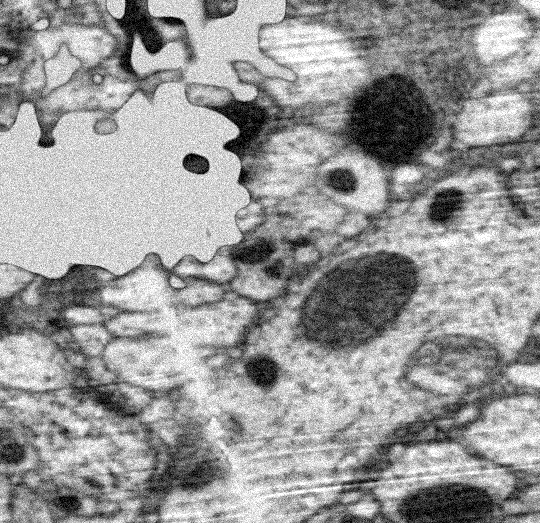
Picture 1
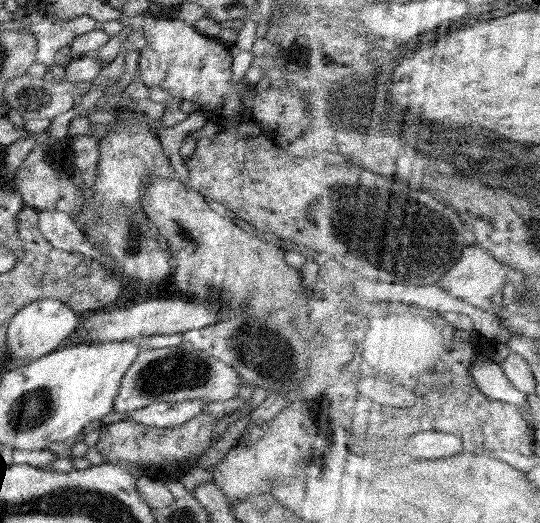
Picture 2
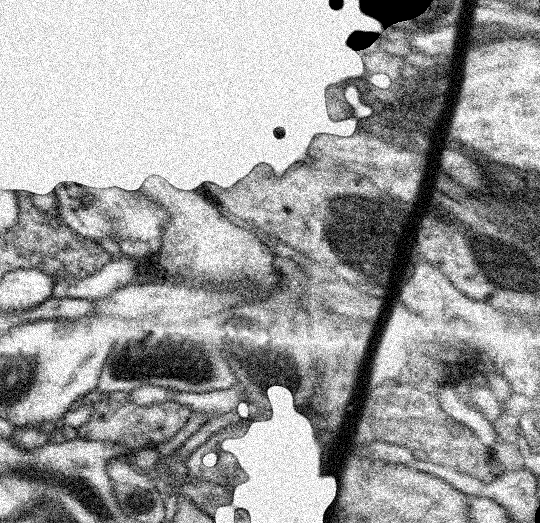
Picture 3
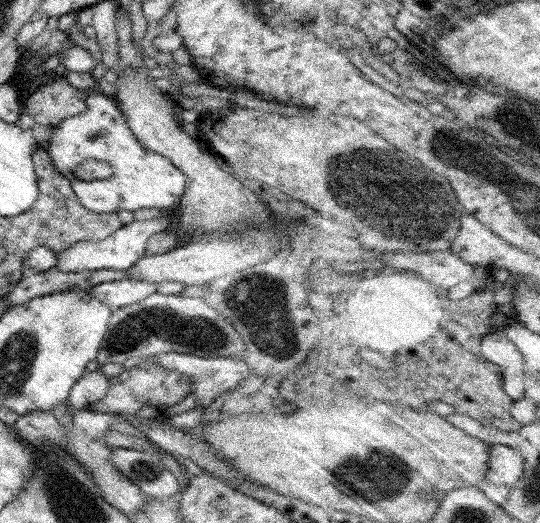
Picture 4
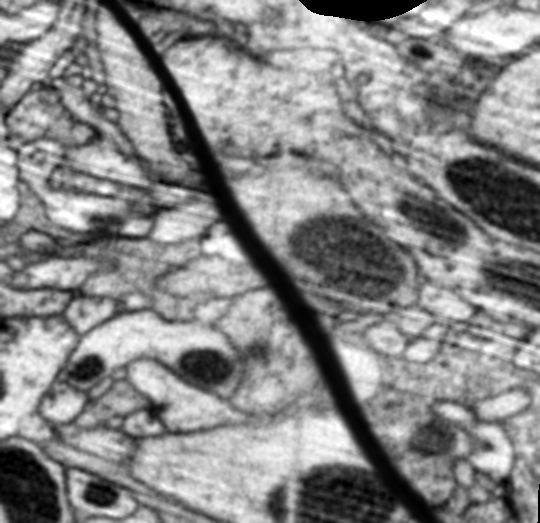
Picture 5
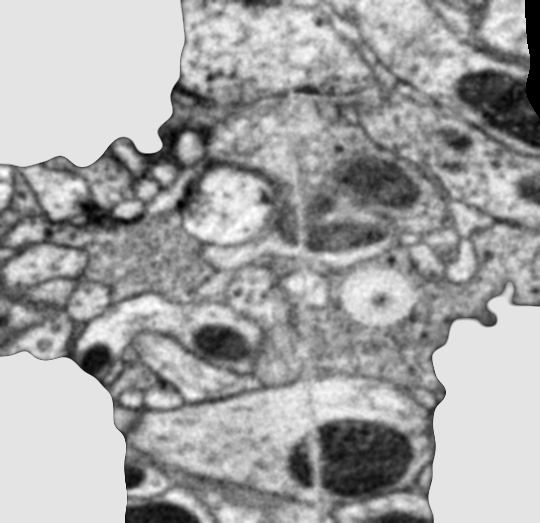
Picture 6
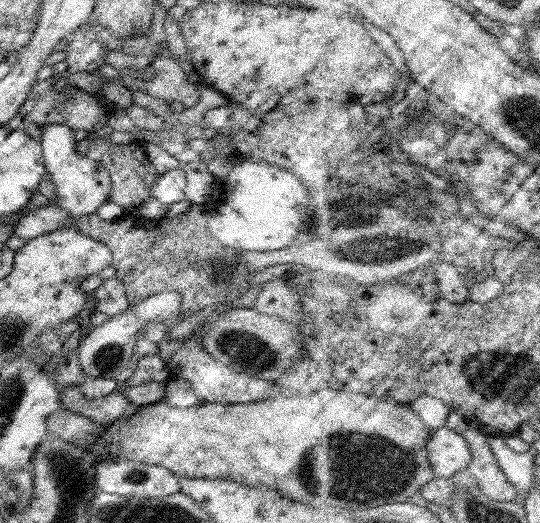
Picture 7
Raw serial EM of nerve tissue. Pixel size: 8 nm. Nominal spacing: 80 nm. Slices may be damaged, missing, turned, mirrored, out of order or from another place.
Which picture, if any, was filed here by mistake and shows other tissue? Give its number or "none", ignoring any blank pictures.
1

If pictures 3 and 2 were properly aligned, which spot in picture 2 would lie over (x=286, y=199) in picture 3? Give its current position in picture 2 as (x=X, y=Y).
(x=290, y=196)

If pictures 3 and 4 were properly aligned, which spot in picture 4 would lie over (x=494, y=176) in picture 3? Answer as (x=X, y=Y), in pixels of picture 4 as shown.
(x=529, y=124)

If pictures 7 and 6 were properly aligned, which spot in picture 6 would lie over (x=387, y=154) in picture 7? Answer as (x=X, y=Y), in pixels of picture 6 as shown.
(x=358, y=140)

